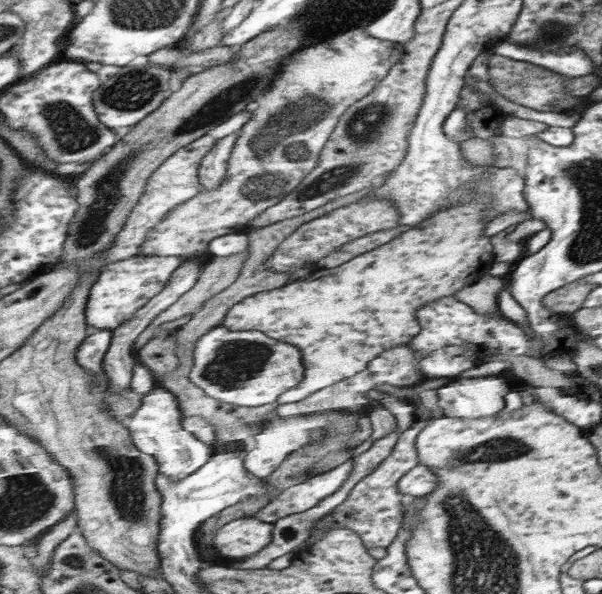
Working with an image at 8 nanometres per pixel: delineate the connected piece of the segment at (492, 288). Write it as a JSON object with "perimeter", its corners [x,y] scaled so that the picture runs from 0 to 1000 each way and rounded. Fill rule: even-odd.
{"perimeter":[[[811,461],[794,471],[791,478],[759,492],[754,500],[761,507],[781,513],[791,527],[821,530],[824,524],[829,524],[827,492],[837,483],[834,468]]]}

